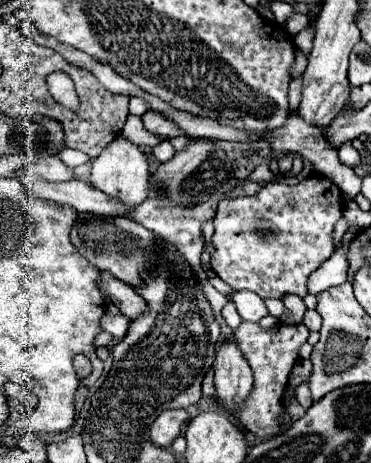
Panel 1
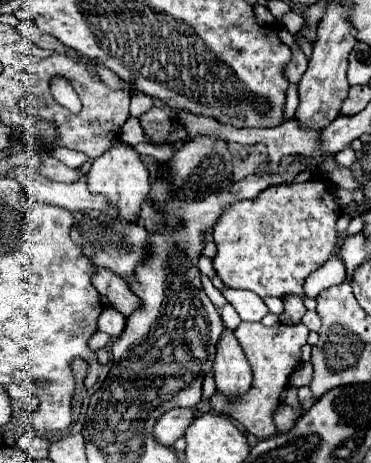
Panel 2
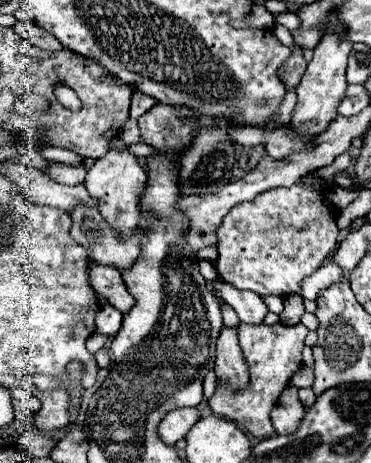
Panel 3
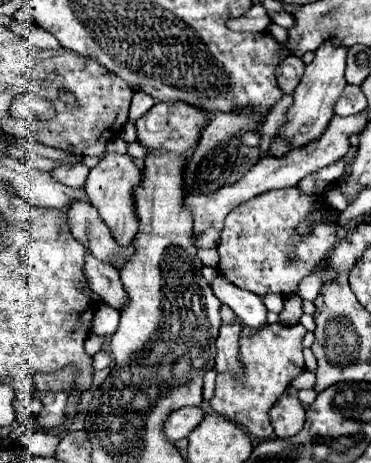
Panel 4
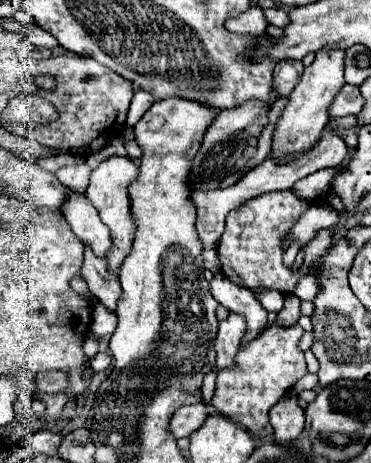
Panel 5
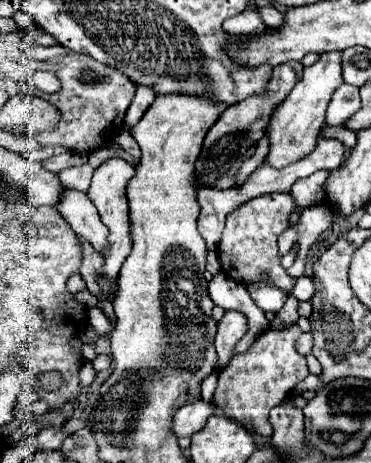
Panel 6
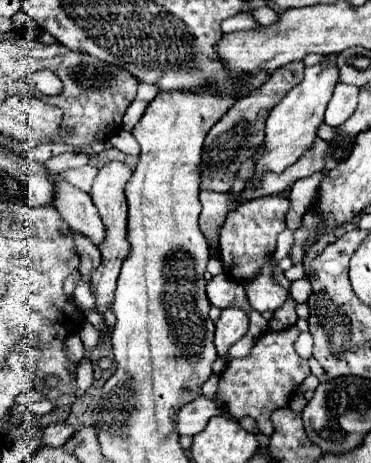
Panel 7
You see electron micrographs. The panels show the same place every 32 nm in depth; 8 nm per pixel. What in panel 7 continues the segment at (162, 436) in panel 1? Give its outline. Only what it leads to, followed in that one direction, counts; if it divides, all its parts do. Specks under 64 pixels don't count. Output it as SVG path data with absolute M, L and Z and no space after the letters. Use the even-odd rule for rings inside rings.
M198 396L194 402L180 408L176 420L176 432L180 436L194 436L202 432L208 420L216 414L220 414L220 404L216 402L216 398Z

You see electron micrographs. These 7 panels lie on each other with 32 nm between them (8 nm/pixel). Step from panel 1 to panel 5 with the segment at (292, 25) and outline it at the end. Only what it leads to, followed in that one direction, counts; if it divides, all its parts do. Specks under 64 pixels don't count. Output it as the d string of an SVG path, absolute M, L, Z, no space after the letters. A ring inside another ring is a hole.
M270 8L270 10L264 10L264 16L268 18L270 24L280 26L280 28L286 28L286 26L290 24L290 18L288 18L288 14L286 14L284 10L274 10L274 8Z

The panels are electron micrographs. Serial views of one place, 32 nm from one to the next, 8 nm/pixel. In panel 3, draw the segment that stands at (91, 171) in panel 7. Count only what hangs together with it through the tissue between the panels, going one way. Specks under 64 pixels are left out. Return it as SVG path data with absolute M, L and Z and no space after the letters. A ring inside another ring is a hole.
M48 162L48 166L42 170L48 172L48 176L52 176L52 180L62 182L62 184L82 184L84 176L86 176L84 166L72 168L72 166L60 164L60 162Z

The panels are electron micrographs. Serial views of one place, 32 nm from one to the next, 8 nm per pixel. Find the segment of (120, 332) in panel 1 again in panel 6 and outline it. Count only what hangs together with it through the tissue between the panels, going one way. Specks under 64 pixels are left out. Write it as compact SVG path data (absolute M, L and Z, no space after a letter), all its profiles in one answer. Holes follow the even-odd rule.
M94 306L88 310L88 322L92 324L98 336L108 336L114 328L114 320L110 320L100 306Z

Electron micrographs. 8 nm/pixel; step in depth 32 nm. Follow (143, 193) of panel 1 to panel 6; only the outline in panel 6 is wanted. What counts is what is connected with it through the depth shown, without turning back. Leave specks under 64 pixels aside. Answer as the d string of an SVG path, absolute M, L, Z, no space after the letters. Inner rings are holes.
M110 158L94 170L92 184L88 190L88 198L98 208L102 222L110 230L110 236L108 236L110 246L104 250L104 260L106 260L106 266L102 270L104 272L104 276L102 276L102 288L104 290L112 288L112 280L116 280L120 266L132 248L132 224L130 224L130 208L128 208L128 198L126 198L126 184L132 180L134 174L136 174L136 168L130 162L126 162L122 158Z

